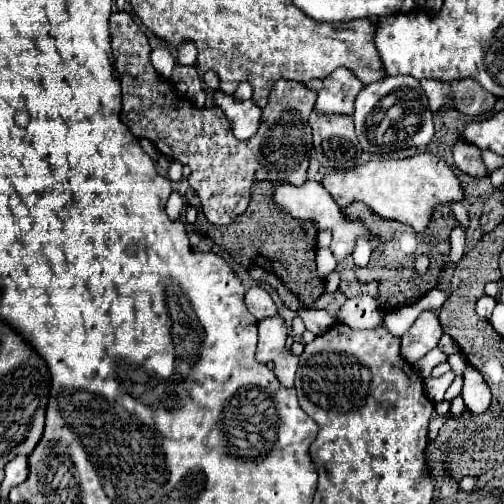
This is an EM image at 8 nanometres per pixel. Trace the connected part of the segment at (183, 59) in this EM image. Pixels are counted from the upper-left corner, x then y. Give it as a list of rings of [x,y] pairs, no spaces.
[[[184,43],[178,47],[178,63],[180,65],[194,65],[196,63],[196,47],[194,43]]]

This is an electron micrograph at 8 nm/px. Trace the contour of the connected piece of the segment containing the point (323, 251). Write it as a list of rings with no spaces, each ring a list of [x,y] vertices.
[[[318,248],[316,252],[317,273],[326,279],[337,266],[337,262],[329,248]]]

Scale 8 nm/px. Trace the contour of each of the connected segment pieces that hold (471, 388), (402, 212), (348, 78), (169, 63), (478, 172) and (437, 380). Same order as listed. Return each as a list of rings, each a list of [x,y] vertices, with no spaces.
[[[470,365],[464,371],[462,399],[472,413],[484,413],[490,407],[490,387],[482,379],[482,375]]]
[[[418,153],[398,161],[368,161],[350,171],[332,171],[322,181],[324,189],[344,209],[354,201],[366,203],[376,215],[410,225],[414,231],[426,231],[438,205],[460,203],[464,191],[454,171],[432,153]]]
[[[336,69],[332,71],[324,81],[322,89],[318,91],[316,99],[316,111],[318,113],[340,113],[340,115],[352,115],[354,99],[360,93],[362,83],[360,79],[350,73],[350,69]]]
[[[160,45],[152,51],[152,65],[164,79],[170,79],[170,73],[174,69],[174,57],[172,57],[168,45]]]
[[[460,141],[454,145],[454,165],[462,171],[468,173],[476,179],[490,175],[490,171],[486,169],[484,161],[482,161],[482,151],[476,149],[476,145],[460,145]]]
[[[448,371],[448,373],[442,375],[442,377],[428,377],[428,379],[424,379],[426,395],[428,395],[434,403],[442,401],[442,399],[444,399],[444,393],[446,393],[446,389],[452,385],[454,377],[456,377],[456,375],[454,375],[452,371]]]

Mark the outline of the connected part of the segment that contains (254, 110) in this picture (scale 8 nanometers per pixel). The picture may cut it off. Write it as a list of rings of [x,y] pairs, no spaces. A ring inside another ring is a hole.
[[[216,91],[214,101],[224,111],[236,139],[250,139],[252,135],[256,135],[262,109],[254,101],[238,101],[234,95],[228,95],[224,91]]]

